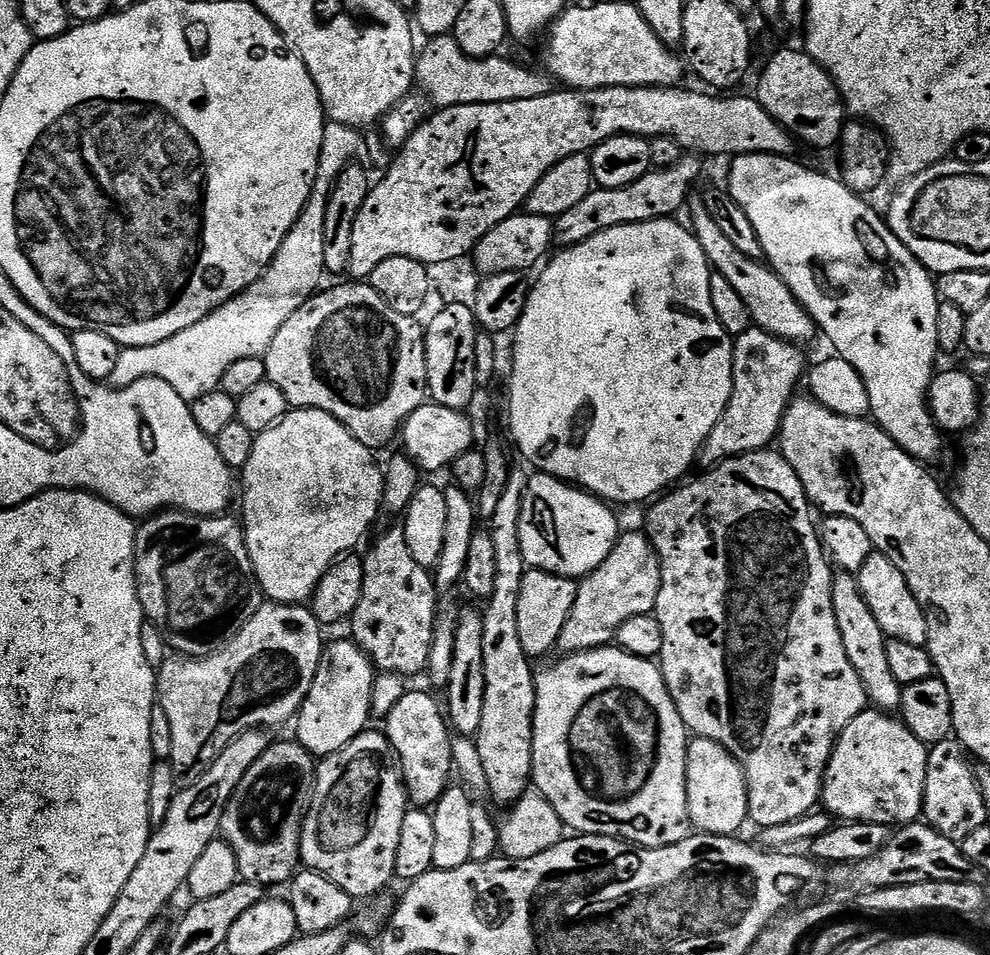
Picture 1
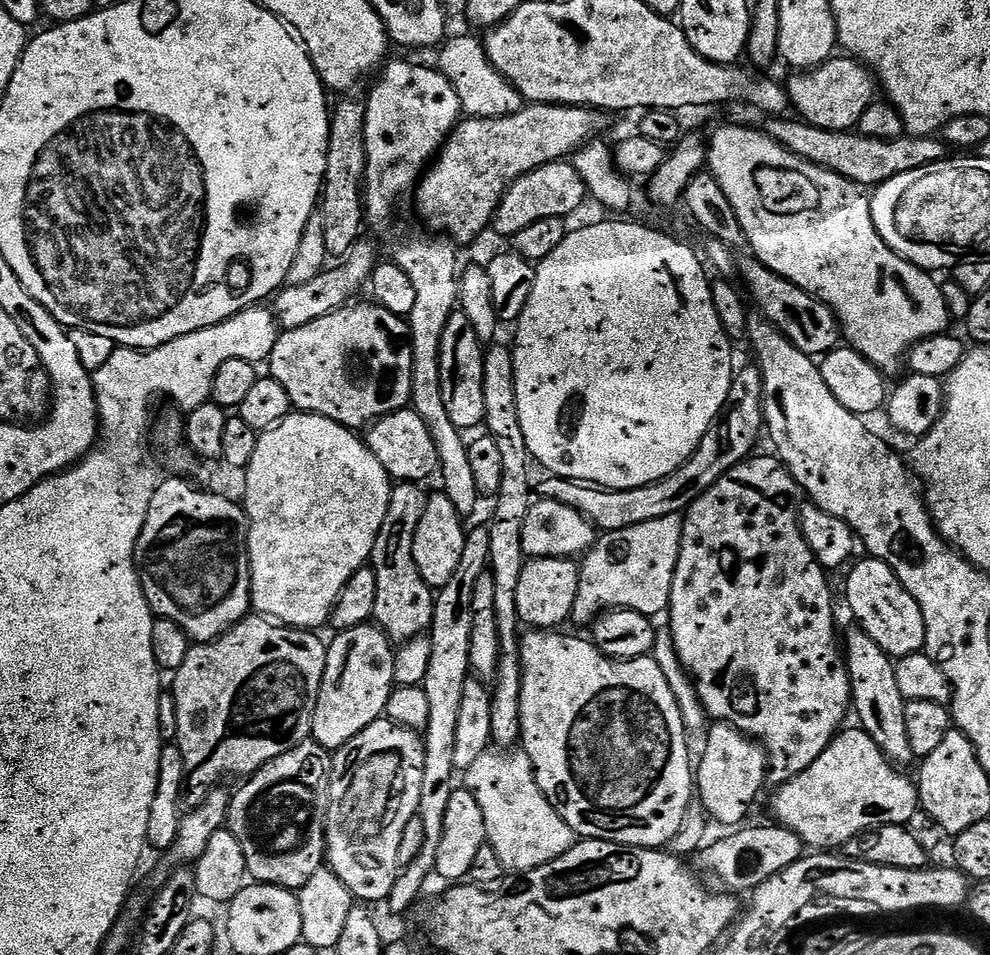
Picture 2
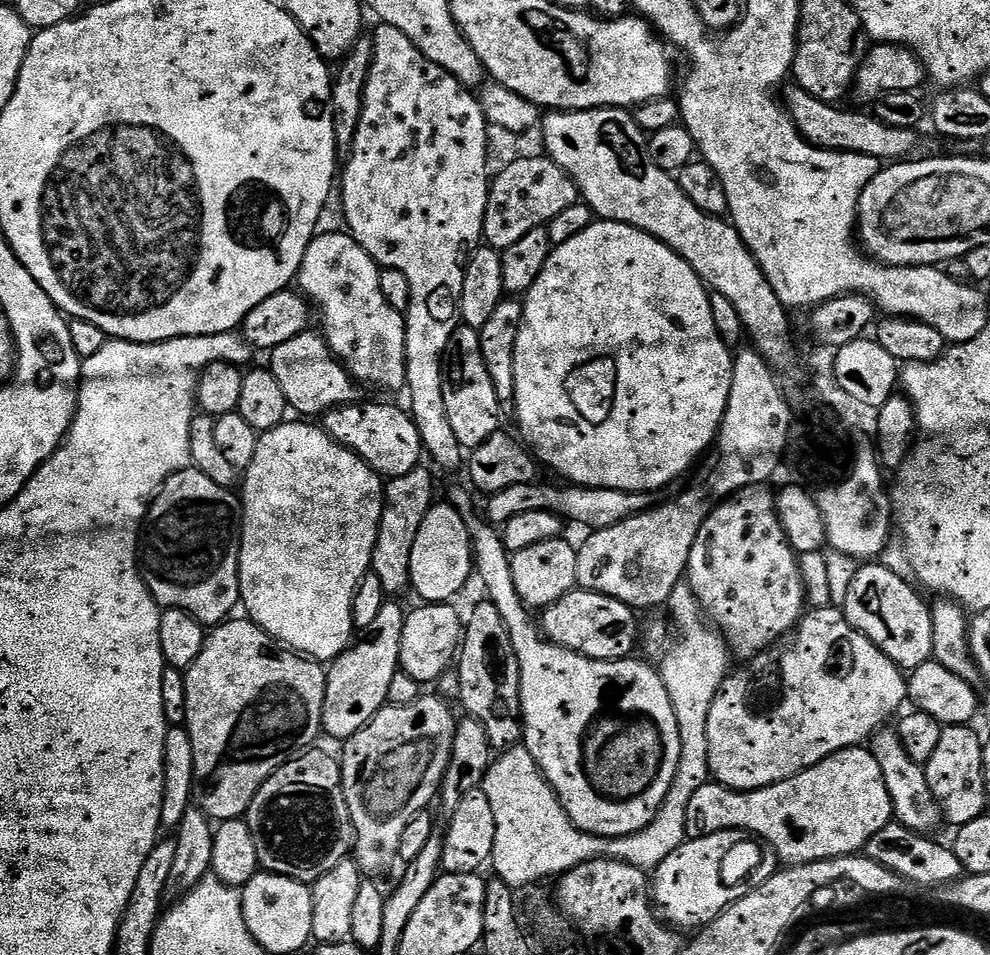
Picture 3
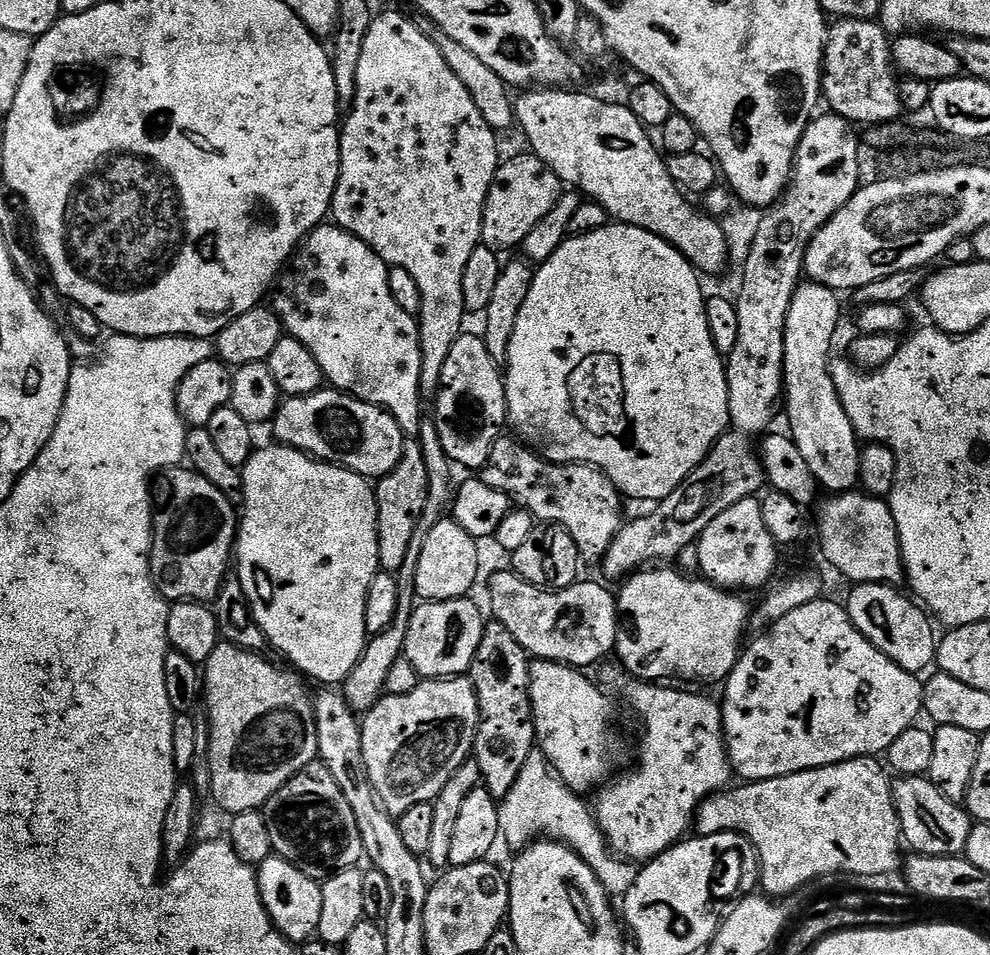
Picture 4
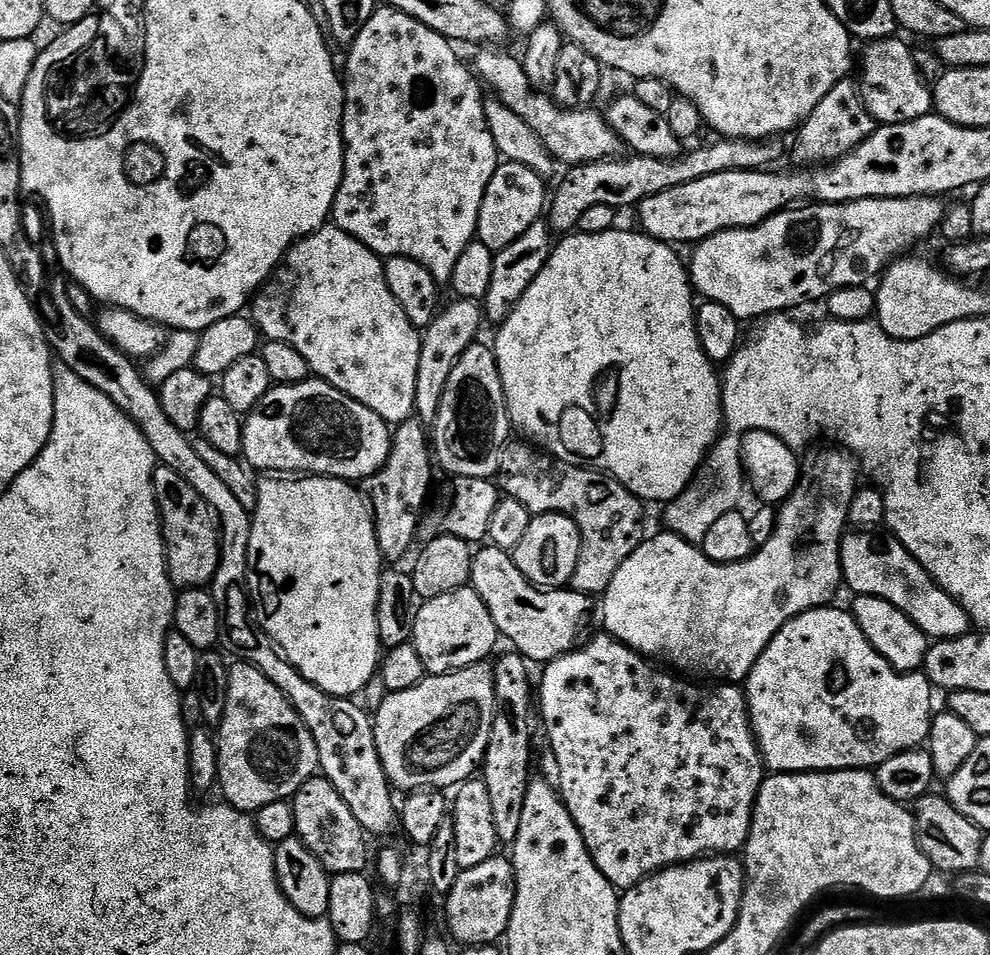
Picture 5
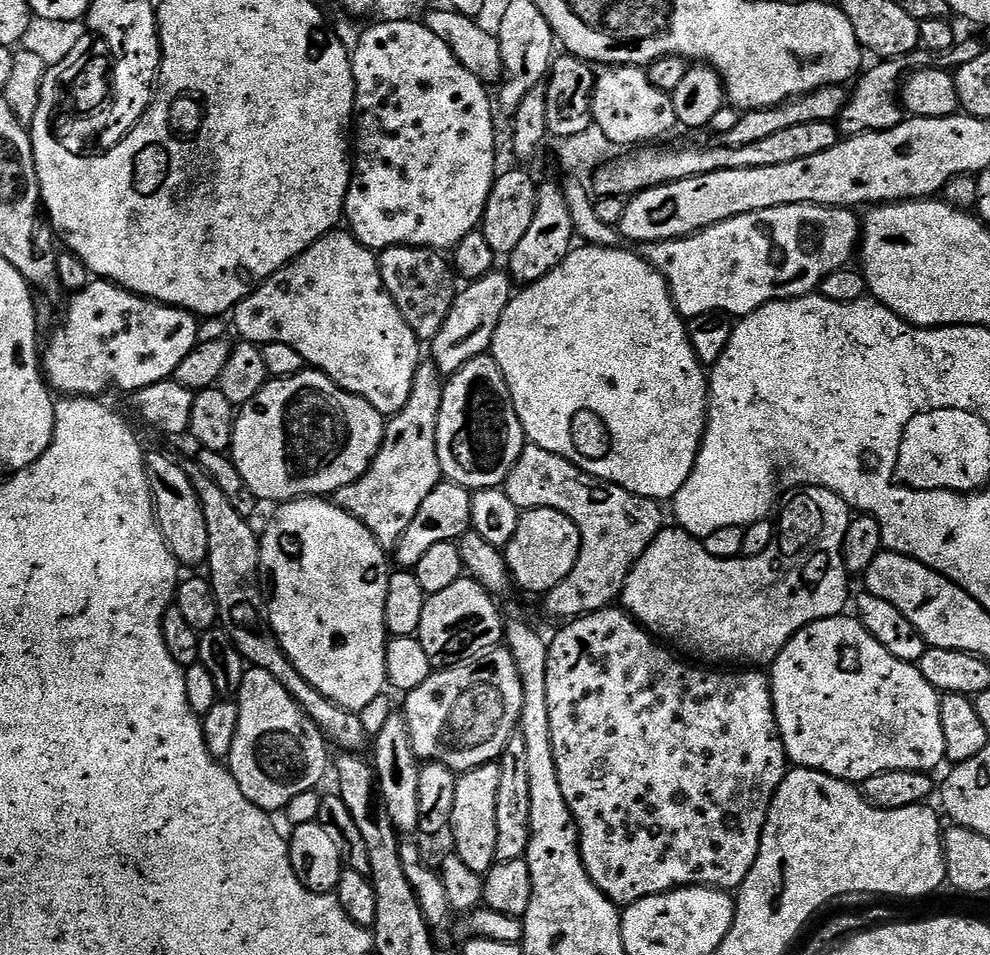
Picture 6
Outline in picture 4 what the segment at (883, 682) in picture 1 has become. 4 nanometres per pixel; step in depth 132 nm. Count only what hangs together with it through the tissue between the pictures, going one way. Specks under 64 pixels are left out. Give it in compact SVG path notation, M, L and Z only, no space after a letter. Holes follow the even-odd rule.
M923 776L900 778L892 784L892 801L900 819L900 835L903 843L912 847L913 853L922 856L963 856L966 838L970 838L973 826L971 815L957 806Z

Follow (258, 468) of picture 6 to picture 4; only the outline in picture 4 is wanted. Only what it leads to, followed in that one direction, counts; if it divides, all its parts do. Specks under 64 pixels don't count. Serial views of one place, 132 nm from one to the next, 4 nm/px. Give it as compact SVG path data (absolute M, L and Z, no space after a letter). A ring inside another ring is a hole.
M321 390L305 396L287 397L277 408L276 415L272 417L271 428L276 435L273 437L279 443L286 444L289 448L297 448L299 452L306 452L309 456L315 456L325 464L348 468L351 472L356 472L365 478L379 478L394 471L402 458L406 439L404 431L400 429L398 422L394 422L390 413L339 390Z

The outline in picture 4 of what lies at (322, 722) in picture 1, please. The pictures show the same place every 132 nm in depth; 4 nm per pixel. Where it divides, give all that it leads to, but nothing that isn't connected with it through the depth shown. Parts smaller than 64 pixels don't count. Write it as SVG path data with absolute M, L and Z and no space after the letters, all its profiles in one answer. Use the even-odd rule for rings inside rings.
M421 419L418 443L422 450L422 458L426 462L426 474L428 475L426 506L424 507L424 513L416 521L411 558L406 562L402 562L399 572L395 573L400 593L398 594L398 610L394 622L385 632L369 639L368 643L364 645L364 652L360 656L360 661L344 679L342 691L345 698L348 699L349 706L354 710L370 709L380 701L381 696L385 695L384 687L386 686L386 678L390 674L390 666L394 666L394 662L401 659L404 651L404 635L410 626L410 618L414 611L414 605L418 600L416 595L418 566L415 560L422 558L422 546L426 542L426 534L430 534L430 530L434 530L434 526L438 526L440 519L449 511L450 501L454 496L454 484L448 481L452 476L451 470L453 471L453 469L450 467L446 450L442 450L442 442L438 438L435 419Z

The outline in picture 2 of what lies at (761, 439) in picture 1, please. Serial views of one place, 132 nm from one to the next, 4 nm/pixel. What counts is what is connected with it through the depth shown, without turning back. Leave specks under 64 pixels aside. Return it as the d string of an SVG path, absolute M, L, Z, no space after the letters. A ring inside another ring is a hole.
M756 366L744 368L735 373L730 386L730 394L726 394L724 409L718 418L706 430L702 442L694 450L694 454L674 474L662 478L658 482L650 482L646 486L638 486L630 490L614 490L613 488L597 488L594 484L581 484L579 480L567 480L561 476L549 475L548 480L539 481L538 492L545 500L562 502L562 506L570 506L578 510L592 523L592 527L601 533L614 530L626 530L626 526L638 526L638 522L654 522L654 518L670 518L680 516L688 511L694 503L718 478L722 478L731 468L749 459L757 451L756 443L760 434L765 431L764 422L764 380L760 377L760 369Z

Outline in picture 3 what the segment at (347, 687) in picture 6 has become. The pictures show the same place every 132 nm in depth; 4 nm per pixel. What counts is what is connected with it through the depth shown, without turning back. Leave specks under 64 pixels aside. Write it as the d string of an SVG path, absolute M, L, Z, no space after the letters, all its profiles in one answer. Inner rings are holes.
M285 422L280 424L276 428L271 428L269 432L259 433L256 449L254 450L254 462L250 462L250 466L243 469L242 472L242 484L244 480L244 500L242 496L242 523L239 525L240 530L240 598L242 601L242 608L245 608L247 619L254 621L262 631L273 640L279 642L283 647L299 654L308 657L310 660L317 662L331 662L336 659L337 656L341 656L345 650L353 643L354 629L352 626L352 599L356 593L356 588L360 585L360 579L365 576L372 566L372 551L376 545L376 535L378 534L378 526L380 525L380 519L382 518L382 510L384 509L384 485L385 481L382 477L368 465L358 454L354 454L346 446L342 446L334 438L330 438L328 433L324 431L323 427L314 425L312 422L300 422L304 424L291 424L291 422Z

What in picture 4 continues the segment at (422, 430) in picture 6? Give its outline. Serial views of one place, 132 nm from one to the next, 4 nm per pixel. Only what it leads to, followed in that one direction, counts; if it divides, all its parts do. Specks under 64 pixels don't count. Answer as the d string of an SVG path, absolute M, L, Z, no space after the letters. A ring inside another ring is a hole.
M405 439L402 458L390 474L379 477L375 485L376 493L376 529L378 530L378 558L381 569L397 573L412 555L412 539L416 521L424 513L428 497L428 475L422 450L415 439Z

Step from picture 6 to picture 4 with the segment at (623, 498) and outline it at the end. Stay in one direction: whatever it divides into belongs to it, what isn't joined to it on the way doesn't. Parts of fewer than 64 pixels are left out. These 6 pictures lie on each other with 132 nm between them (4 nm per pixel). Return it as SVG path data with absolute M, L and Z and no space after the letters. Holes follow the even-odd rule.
M501 438L494 442L490 458L482 469L486 486L505 492L523 511L531 512L537 521L565 528L574 538L576 548L585 561L603 561L614 538L626 523L625 501L619 490L593 465L554 464L519 439L511 439Z

